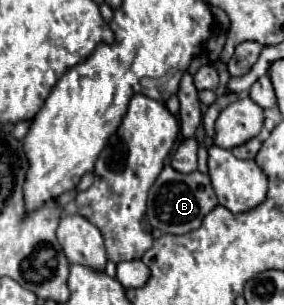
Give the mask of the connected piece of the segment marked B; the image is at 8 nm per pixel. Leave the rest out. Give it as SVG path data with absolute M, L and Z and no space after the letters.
M170 165L162 169L158 179L148 191L148 221L152 227L160 229L162 233L174 233L174 235L184 235L202 225L202 219L218 205L218 199L212 191L210 177L194 171L190 175L182 175L174 171Z

